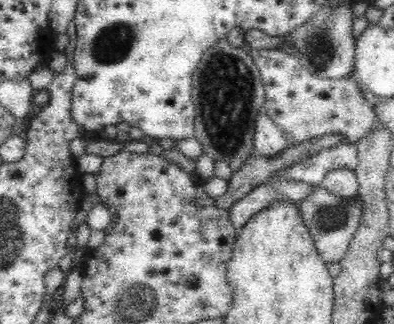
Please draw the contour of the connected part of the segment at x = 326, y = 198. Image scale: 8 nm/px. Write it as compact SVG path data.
M314 186L314 188L302 199L299 208L303 214L305 224L313 234L315 246L319 251L321 258L327 263L341 262L341 259L349 250L349 243L353 235L357 233L363 215L363 198L361 194L354 195L352 198L343 198L339 195L333 195L323 186Z

